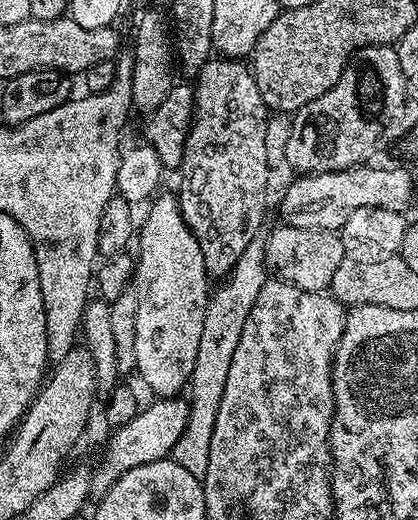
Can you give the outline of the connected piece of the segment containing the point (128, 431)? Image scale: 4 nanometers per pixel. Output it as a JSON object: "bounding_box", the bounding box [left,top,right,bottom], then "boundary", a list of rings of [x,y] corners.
{"bounding_box":[92,398,188,494],"boundary":[[[160,398],[149,408],[141,407],[132,420],[119,425],[104,448],[104,457],[100,465],[92,472],[92,491],[96,494],[107,492],[108,487],[126,470],[134,470],[134,466],[146,466],[146,462],[158,462],[169,459],[174,442],[182,438],[182,430],[188,425],[188,405],[184,398]]]}

